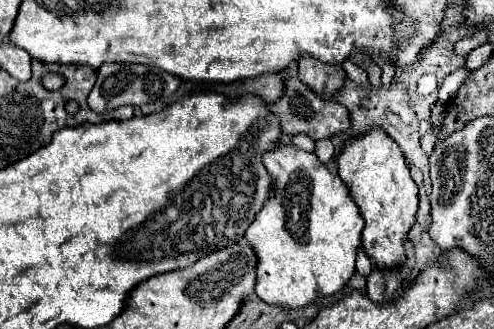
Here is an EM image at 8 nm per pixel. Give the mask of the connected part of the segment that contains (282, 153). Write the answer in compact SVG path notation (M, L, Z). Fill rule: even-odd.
M277 141L275 149L263 153L263 165L273 179L273 187L263 209L255 215L255 221L245 233L245 239L257 257L255 293L271 305L287 309L303 307L317 297L339 291L355 273L355 253L361 243L363 217L359 215L359 207L355 205L349 187L337 173L331 173L315 153L297 149L293 143Z

